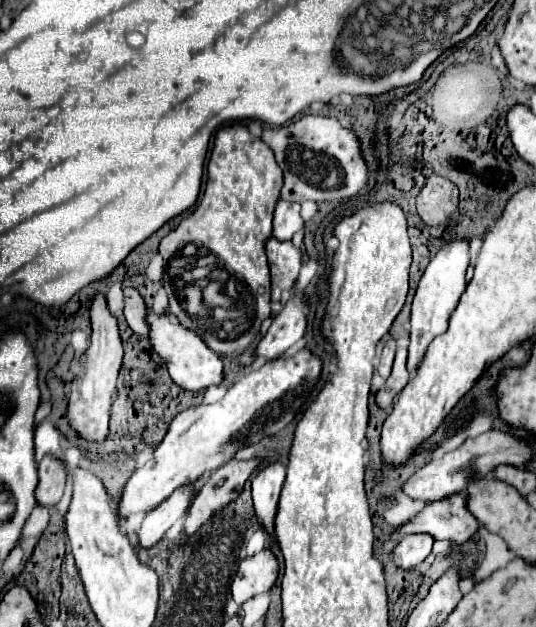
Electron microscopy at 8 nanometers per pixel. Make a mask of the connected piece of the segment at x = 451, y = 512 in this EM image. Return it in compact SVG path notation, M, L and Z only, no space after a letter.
M451 494L441 500L429 502L409 522L399 526L391 540L407 534L429 534L435 540L451 540L455 544L467 542L479 528L477 518L465 510L465 494Z

